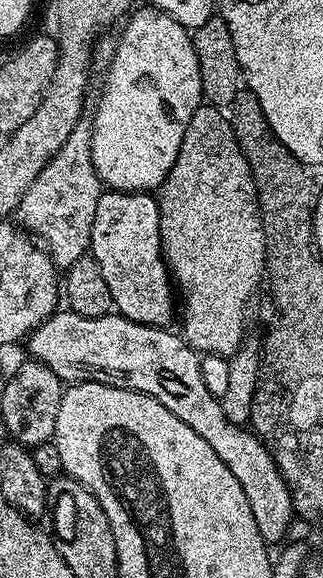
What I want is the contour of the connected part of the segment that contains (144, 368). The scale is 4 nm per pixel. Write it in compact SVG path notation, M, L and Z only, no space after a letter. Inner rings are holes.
M59 309L42 327L37 327L31 332L25 346L31 350L30 358L37 359L49 369L53 369L53 373L57 373L57 377L62 379L64 384L108 383L114 387L133 389L161 401L165 409L177 413L177 417L181 417L181 421L185 421L185 425L189 425L193 433L201 433L201 437L205 437L205 442L213 448L213 453L217 453L217 457L225 461L229 473L233 473L233 477L241 481L241 489L245 489L245 497L249 500L249 509L253 509L253 521L257 521L257 533L261 533L264 543L282 544L286 540L291 520L296 518L296 514L293 497L289 493L285 477L281 477L277 469L275 458L254 430L231 424L226 419L225 413L222 412L220 396L209 393L209 389L205 389L205 377L201 377L199 364L200 356L195 348L183 338L182 334L175 332L174 335L167 330L171 329L150 327L126 319L124 315L118 313L90 319L81 317L70 309Z

